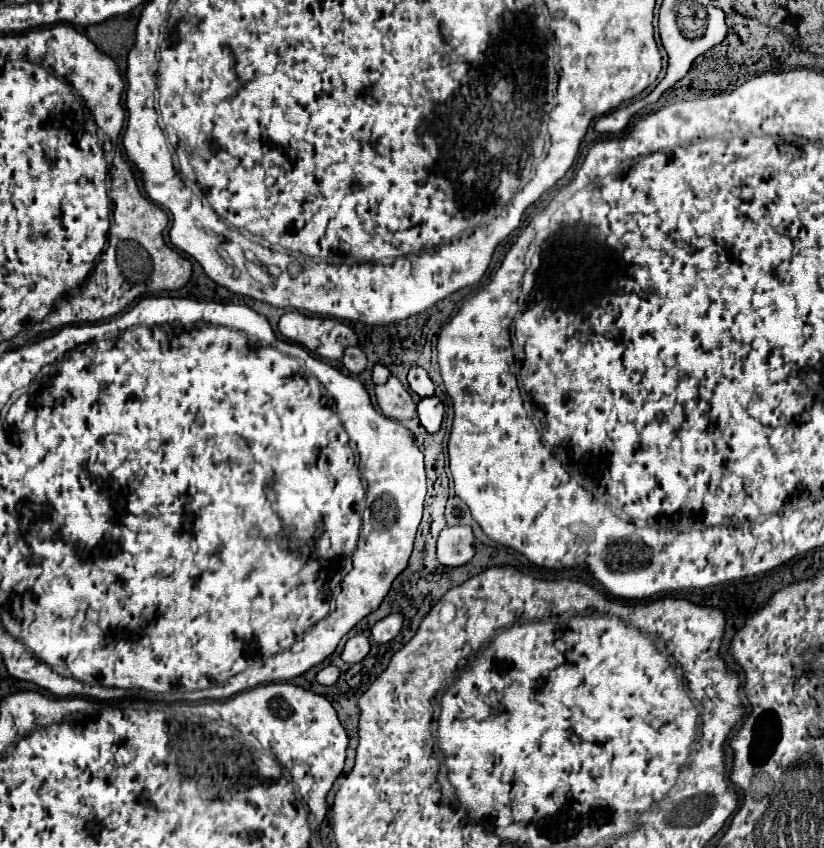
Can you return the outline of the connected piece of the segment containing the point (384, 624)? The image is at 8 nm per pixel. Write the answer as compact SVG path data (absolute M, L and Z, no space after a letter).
M391 613L373 625L371 637L377 643L387 643L399 635L401 627L403 627L403 613Z

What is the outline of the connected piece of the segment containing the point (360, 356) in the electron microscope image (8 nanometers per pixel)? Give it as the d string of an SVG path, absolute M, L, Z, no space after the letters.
M347 347L343 355L343 367L351 373L361 373L367 367L367 357L359 347Z

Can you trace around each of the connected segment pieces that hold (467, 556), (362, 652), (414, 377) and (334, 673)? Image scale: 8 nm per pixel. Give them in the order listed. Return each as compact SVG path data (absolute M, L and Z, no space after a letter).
M445 527L439 533L439 541L437 541L437 559L441 565L447 567L459 567L465 565L467 561L471 561L471 557L475 555L475 547L473 547L473 531L471 527Z
M355 635L345 643L341 651L341 659L345 663L359 663L367 653L369 653L369 639L363 635Z
M411 367L407 381L409 381L411 391L415 391L419 397L431 397L433 395L435 385L433 385L433 381L429 379L429 375L423 367Z
M327 665L317 673L317 681L321 685L333 685L339 679L339 669L335 665Z

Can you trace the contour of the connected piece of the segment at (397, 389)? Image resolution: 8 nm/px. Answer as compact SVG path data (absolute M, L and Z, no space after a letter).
M393 375L387 379L387 383L375 387L375 395L377 395L377 405L383 411L383 415L391 419L401 421L401 419L411 419L417 415L411 395L401 385L401 381Z

